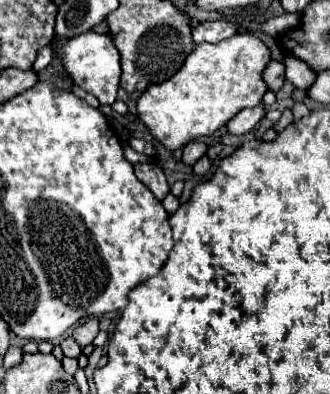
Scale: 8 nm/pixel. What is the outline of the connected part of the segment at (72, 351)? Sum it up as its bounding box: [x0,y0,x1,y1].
[59,338,81,358]

